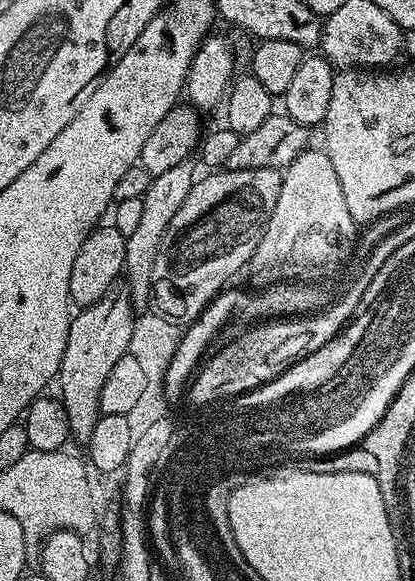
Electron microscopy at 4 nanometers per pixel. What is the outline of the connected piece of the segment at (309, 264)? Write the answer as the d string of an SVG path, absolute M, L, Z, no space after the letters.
M307 149L296 161L289 163L282 171L280 197L276 197L276 209L268 217L268 225L256 245L254 255L248 264L248 271L259 275L262 281L306 281L318 277L325 267L346 259L356 251L356 224L352 213L348 213L348 201L344 201L344 189L340 189L340 177L332 169L332 161L325 150Z

